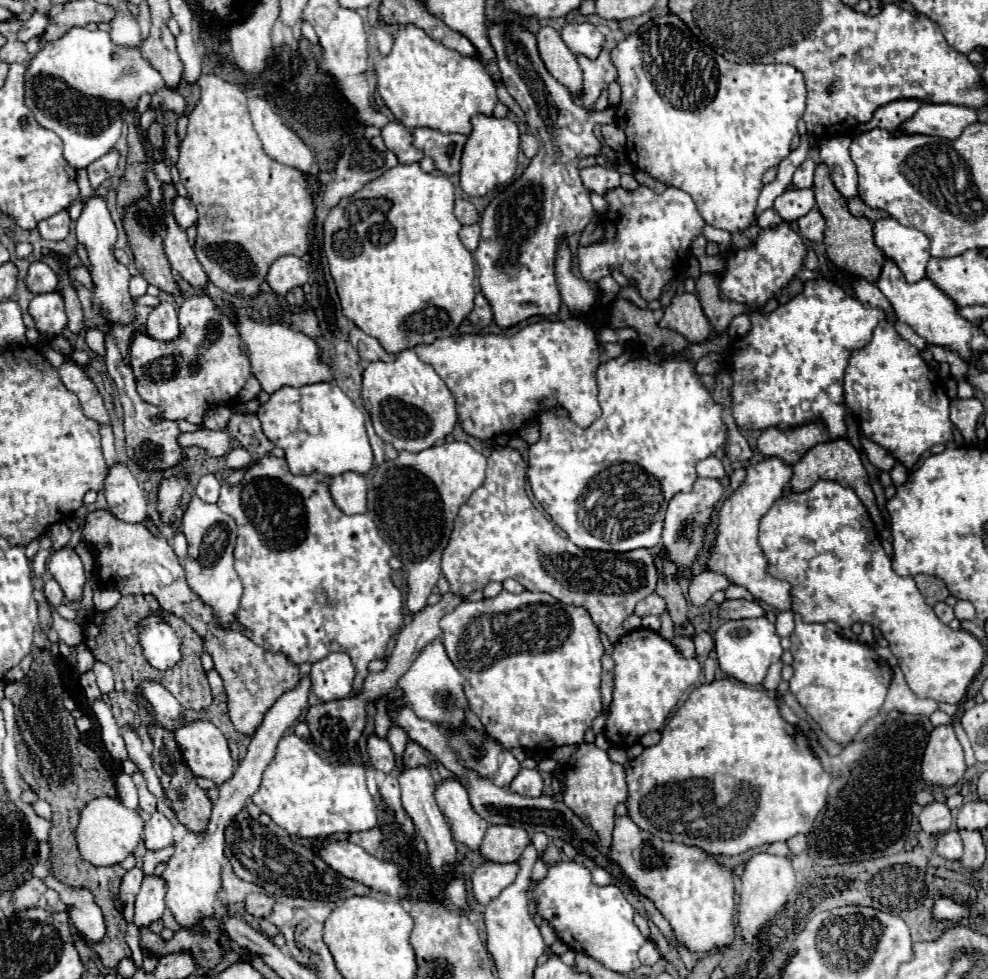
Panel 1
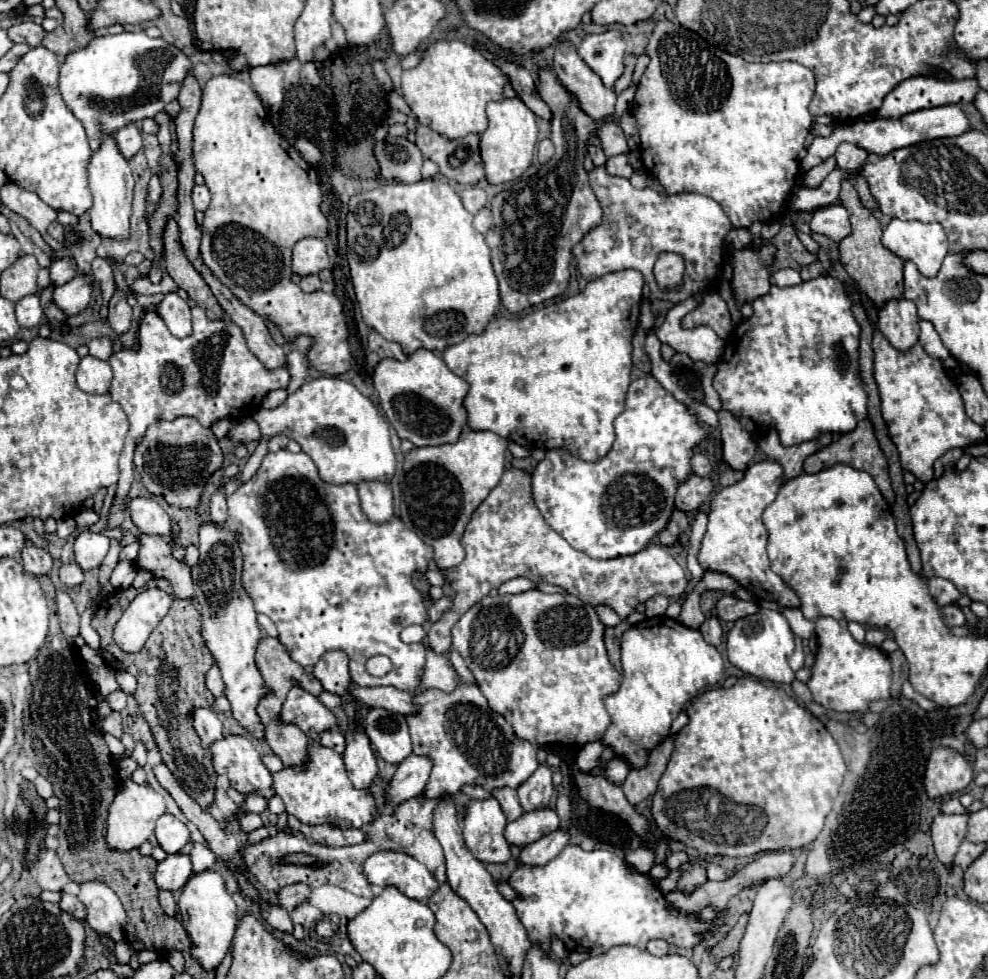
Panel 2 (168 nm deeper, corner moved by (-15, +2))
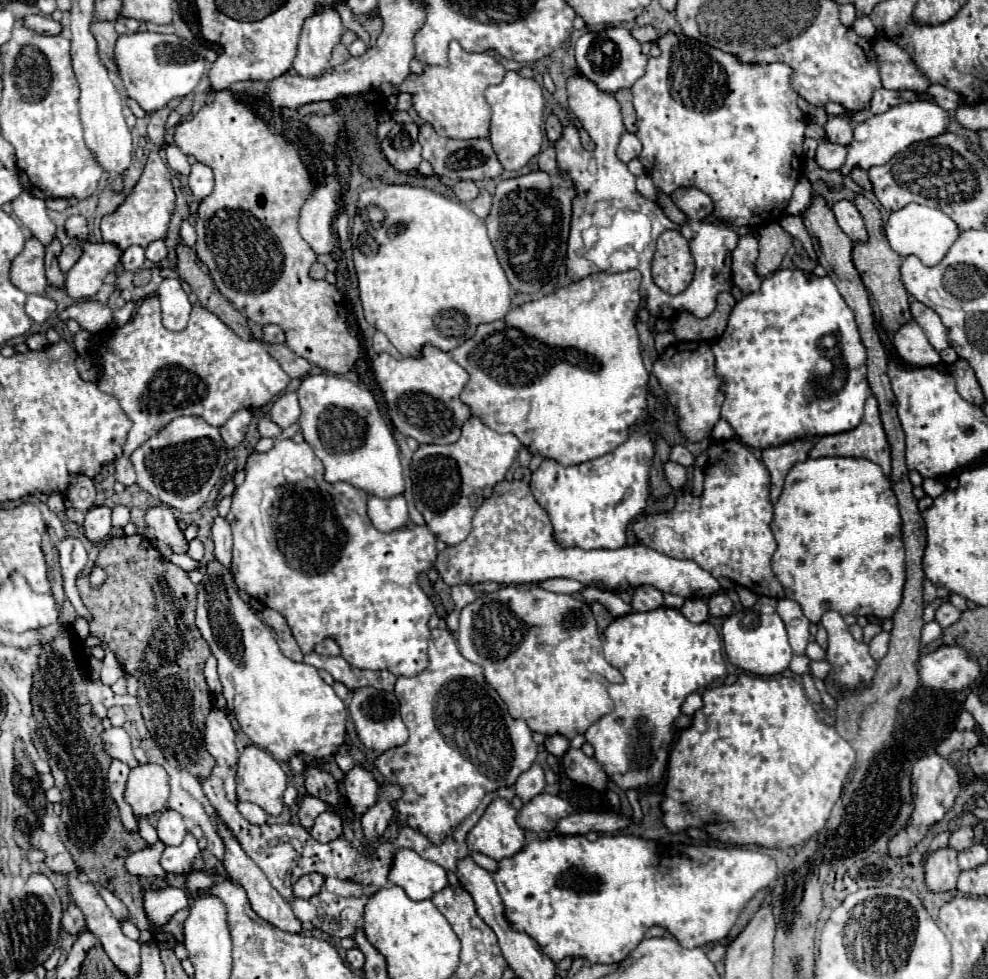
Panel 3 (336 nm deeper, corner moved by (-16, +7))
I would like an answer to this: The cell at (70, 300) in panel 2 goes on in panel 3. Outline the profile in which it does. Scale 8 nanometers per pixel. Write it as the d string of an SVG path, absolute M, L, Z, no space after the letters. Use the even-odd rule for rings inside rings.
M82 243L82 257L66 273L64 289L74 301L90 299L102 287L102 279L114 271L120 259L120 249L112 243Z

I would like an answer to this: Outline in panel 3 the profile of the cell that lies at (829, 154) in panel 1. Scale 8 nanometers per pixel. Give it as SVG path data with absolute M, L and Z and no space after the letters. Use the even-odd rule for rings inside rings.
M830 115L828 123L824 125L824 129L826 129L828 141L838 143L838 145L850 145L852 143L852 125L844 117Z

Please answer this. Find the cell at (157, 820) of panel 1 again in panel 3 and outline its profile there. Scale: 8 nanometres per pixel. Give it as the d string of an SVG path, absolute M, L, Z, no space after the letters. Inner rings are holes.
M166 809L160 815L156 831L158 831L158 837L164 845L180 845L184 839L184 833L188 833L182 815L172 811L172 809Z

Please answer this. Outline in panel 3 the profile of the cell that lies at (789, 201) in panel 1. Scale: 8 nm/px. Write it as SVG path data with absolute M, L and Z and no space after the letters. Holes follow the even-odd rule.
M910 101L888 109L886 113L872 115L870 119L854 125L854 141L848 147L848 157L840 173L846 177L854 167L870 169L872 165L884 165L908 145L946 133L948 125L950 125L950 111L946 111L934 101Z

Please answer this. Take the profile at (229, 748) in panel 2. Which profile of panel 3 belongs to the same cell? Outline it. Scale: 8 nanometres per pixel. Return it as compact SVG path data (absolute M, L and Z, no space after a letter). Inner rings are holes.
M256 745L244 747L236 763L236 793L240 801L256 803L268 815L280 815L286 785L286 773L268 751Z

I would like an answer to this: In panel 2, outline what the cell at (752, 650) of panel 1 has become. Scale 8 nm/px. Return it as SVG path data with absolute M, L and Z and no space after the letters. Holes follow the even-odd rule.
M759 608L755 614L741 618L733 624L727 634L727 658L739 670L759 678L771 680L775 684L791 684L795 680L795 672L789 668L789 656L793 654L793 632L781 612Z

